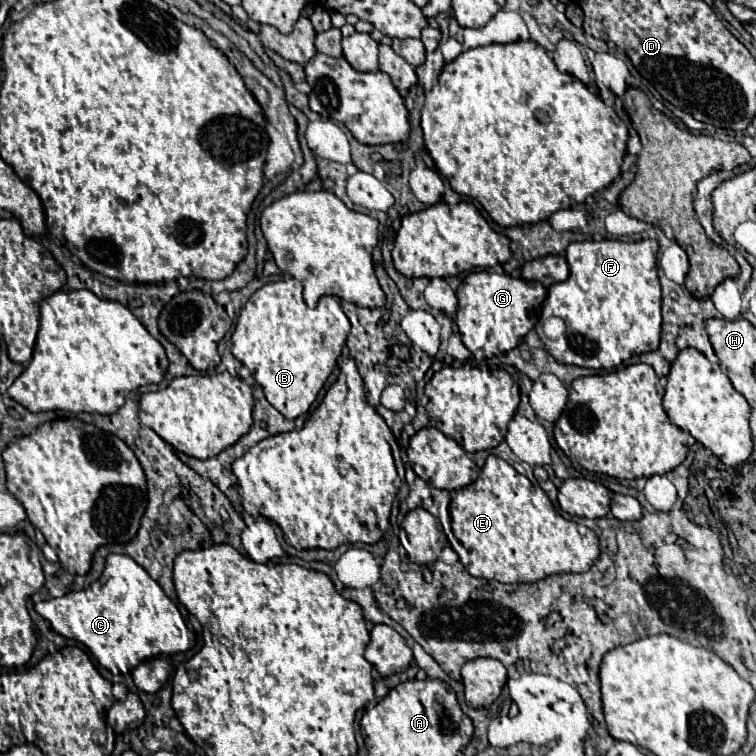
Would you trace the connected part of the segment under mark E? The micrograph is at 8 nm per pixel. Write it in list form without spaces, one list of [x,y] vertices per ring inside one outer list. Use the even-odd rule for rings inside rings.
[[[490,454],[480,476],[456,492],[450,502],[452,532],[470,552],[468,572],[506,584],[536,582],[566,572],[588,572],[600,558],[596,532],[564,520],[548,494],[518,474],[500,456]]]

